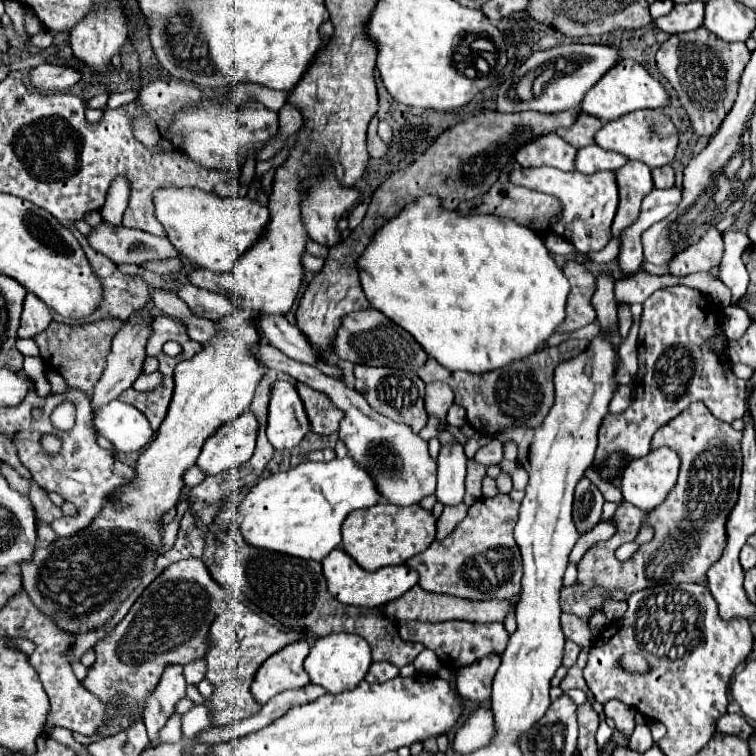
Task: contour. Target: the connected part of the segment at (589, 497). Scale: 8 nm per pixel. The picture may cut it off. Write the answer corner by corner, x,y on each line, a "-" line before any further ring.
583,477
575,489
573,503
573,521
579,535
589,533
599,523
601,511
603,511
603,495
587,477

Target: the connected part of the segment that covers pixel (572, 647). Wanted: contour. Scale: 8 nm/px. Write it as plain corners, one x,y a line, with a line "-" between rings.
567,641
567,643
565,643
565,657
563,657
563,665
565,665
565,667
571,667
571,665
575,663
575,659
577,659
579,651
581,651
581,647
579,647
577,643

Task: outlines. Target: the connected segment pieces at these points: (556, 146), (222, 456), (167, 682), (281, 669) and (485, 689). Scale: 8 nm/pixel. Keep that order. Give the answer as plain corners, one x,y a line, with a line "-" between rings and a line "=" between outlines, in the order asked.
545,135
543,139
531,141
515,153
515,159
523,167
557,167
561,171
575,171
577,149
563,141
559,135
=
243,411
231,423
225,423
213,437
207,439
197,465
207,475
217,475
235,465
247,463
255,449
259,423
253,411
=
167,665
159,683
155,689
145,697
145,709
143,719
147,725
149,739
155,743
159,729
167,723
167,719
173,715
173,709
177,705
177,699
185,697
185,677
183,677
183,665
=
299,641
283,647
271,655
263,667
257,669
251,683
251,695
259,705
265,705
271,697
285,689
301,689
309,683
309,675
303,669
303,661
309,655
309,643
=
489,655
487,659
481,659
473,665
453,669
459,695
463,695
465,699
477,699
477,701
489,699
491,681
495,677
497,667
499,667
499,657

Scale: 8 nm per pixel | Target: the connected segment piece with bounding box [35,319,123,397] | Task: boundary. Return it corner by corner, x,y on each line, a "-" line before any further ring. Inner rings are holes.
107,319
99,323
87,323
87,325
61,325
61,323
51,323
47,331
39,333
35,337
35,343
41,349
41,359
47,367
57,371
69,387
85,391
89,397
93,395
93,387
99,381
105,365
105,357
111,349
111,341
123,321
117,319

